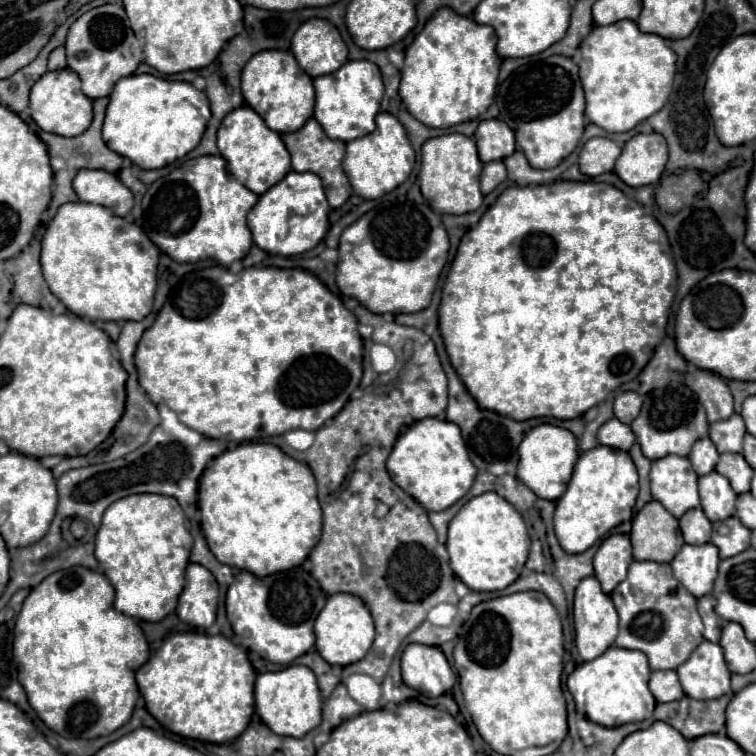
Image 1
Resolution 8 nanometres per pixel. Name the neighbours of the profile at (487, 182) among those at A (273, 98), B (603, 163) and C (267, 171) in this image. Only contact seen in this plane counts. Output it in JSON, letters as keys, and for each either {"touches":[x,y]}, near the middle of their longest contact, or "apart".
{"A":"apart","B":"apart","C":"apart"}

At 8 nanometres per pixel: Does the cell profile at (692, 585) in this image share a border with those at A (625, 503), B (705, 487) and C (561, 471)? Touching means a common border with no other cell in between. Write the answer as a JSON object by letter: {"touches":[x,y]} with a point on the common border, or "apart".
{"A":"apart","B":"apart","C":"apart"}

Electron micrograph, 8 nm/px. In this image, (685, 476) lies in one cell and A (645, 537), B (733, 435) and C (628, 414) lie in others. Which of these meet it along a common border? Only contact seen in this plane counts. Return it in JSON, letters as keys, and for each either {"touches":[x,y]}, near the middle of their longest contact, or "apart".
{"A":{"touches":[665,508]},"B":"apart","C":"apart"}

